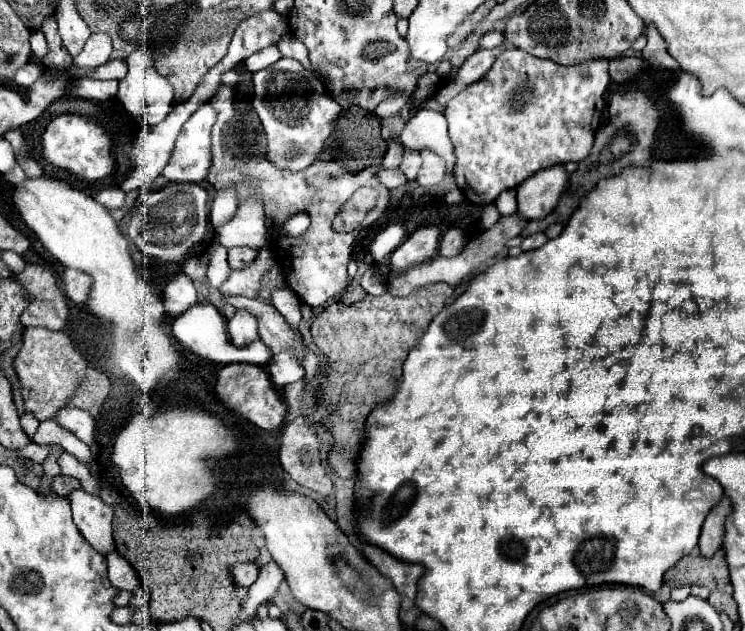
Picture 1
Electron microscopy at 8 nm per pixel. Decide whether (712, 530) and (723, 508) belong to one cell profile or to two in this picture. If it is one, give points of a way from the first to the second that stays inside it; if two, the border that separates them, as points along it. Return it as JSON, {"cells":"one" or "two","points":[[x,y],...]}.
{"cells":"one","points":[[719,519]]}

